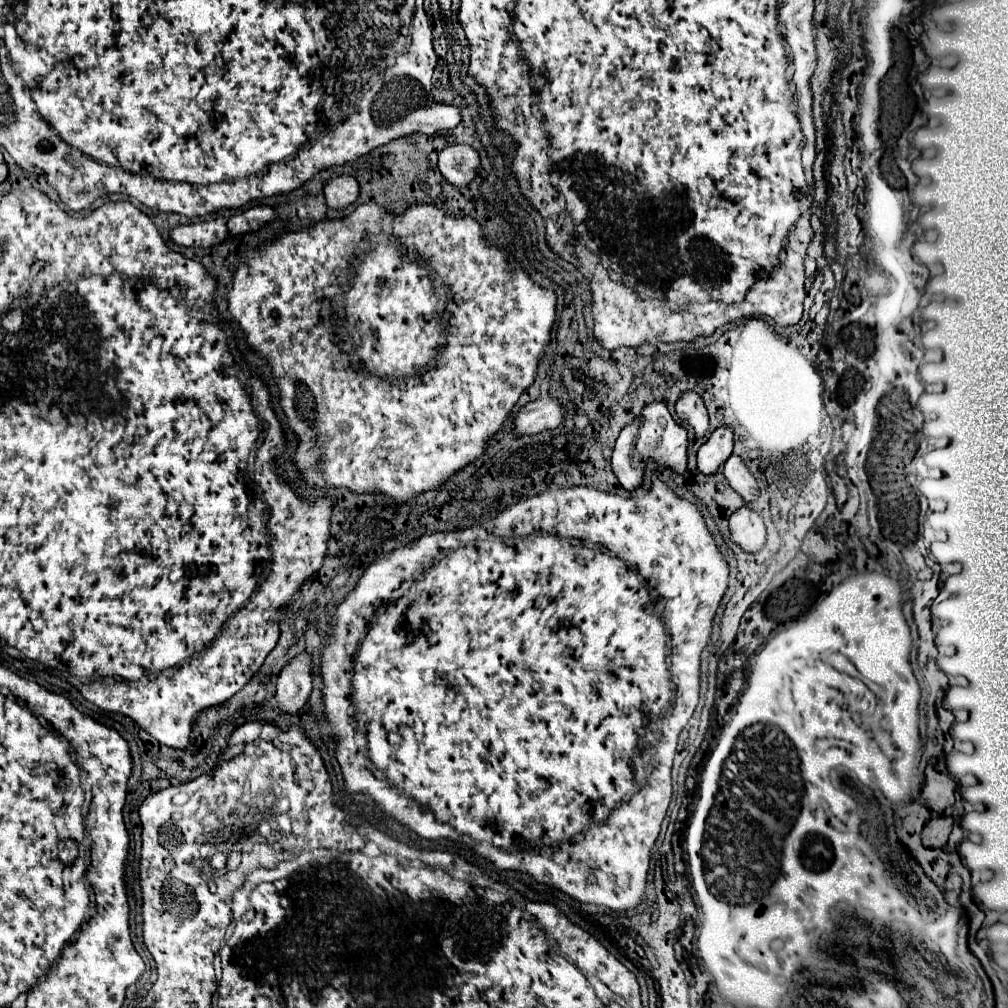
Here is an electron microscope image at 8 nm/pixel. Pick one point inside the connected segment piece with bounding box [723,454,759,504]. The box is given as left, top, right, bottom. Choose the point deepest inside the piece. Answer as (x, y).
(736, 472)

